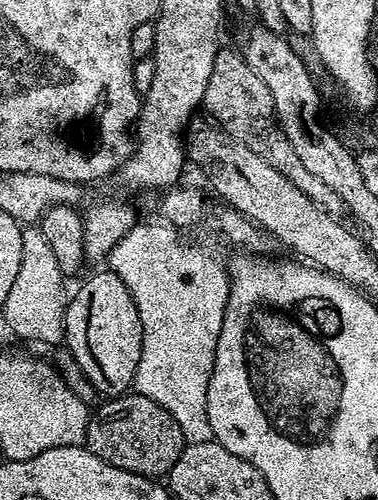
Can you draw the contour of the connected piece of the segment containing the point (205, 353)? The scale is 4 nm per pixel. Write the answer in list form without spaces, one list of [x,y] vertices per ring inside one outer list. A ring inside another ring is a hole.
[[[169,223],[142,224],[134,227],[116,242],[108,257],[109,271],[115,272],[128,290],[138,307],[140,326],[142,327],[142,353],[136,366],[133,391],[144,398],[152,398],[172,418],[184,434],[187,444],[208,442],[214,439],[212,426],[208,422],[206,395],[208,382],[212,378],[212,366],[216,358],[216,342],[220,326],[224,322],[224,310],[230,293],[230,273],[225,263],[221,264],[210,252],[202,248],[193,248],[181,240],[179,229]]]

